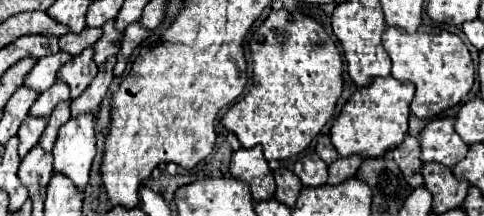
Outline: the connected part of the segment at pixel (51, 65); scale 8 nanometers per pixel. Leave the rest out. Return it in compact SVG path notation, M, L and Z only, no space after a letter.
M58 52L52 56L44 56L36 62L36 66L26 74L24 86L28 86L30 90L36 90L38 94L48 90L54 82L56 82L56 72L60 70L60 66L64 66L72 56L66 52Z

